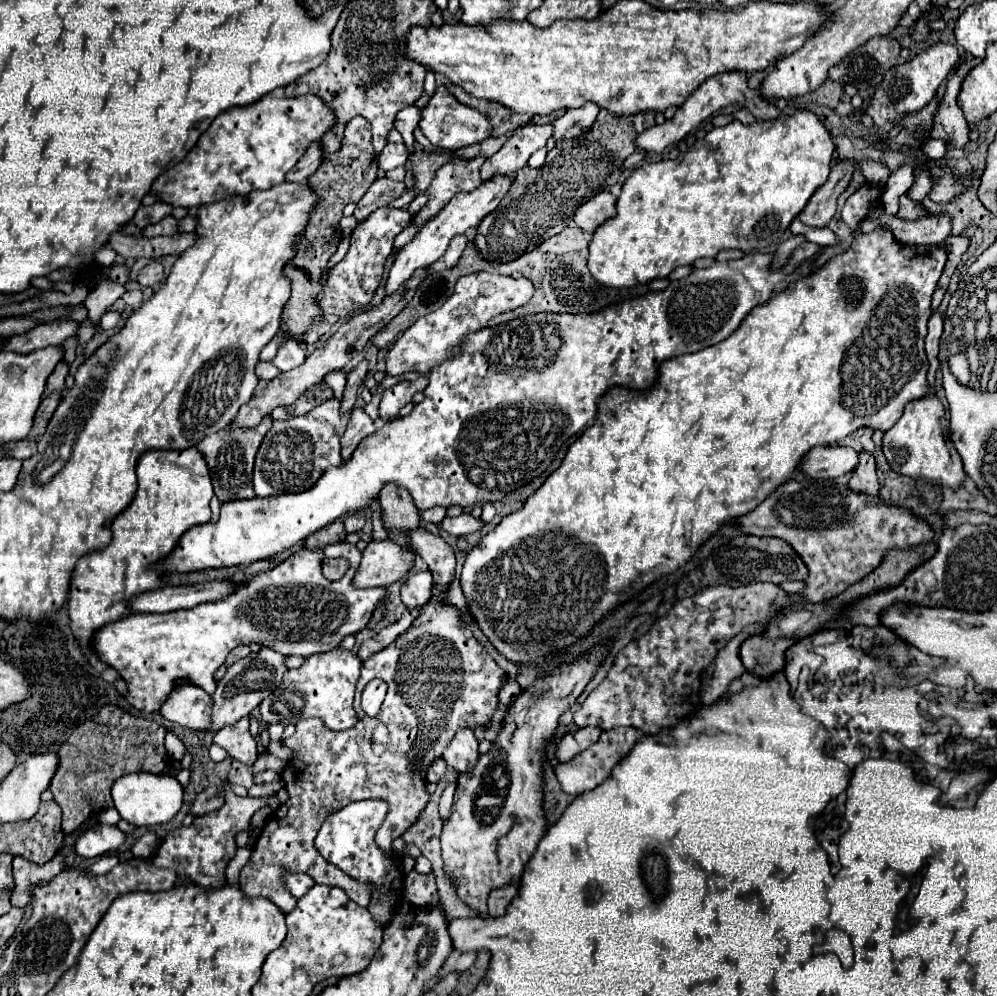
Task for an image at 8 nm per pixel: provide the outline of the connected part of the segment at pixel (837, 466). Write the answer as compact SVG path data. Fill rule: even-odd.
M818 446L812 448L804 462L800 462L800 472L810 478L836 478L852 472L858 462L858 452L846 446Z

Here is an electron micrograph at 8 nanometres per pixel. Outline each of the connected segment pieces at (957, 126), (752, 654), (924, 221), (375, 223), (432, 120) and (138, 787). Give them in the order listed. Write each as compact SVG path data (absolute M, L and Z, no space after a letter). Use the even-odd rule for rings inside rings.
M974 58L970 62L960 64L950 80L946 82L944 98L938 102L938 110L932 118L932 132L930 138L942 138L948 142L950 148L962 148L968 142L968 122L964 120L960 108L956 106L956 96L960 90L960 84L970 68L974 68L980 60Z
M750 636L740 648L740 658L748 672L758 678L768 678L784 668L784 654L796 642L796 638L766 638Z
M878 208L870 218L866 218L862 222L862 230L872 232L874 228L888 226L892 234L904 244L942 244L952 230L952 220L948 214L940 214L940 216L928 214L922 216L920 220L900 220L898 216L890 216L882 212L884 210Z
M378 208L376 212L372 212L372 216L368 216L368 220L358 222L356 230L350 236L348 254L344 256L342 262L338 262L332 268L330 278L318 296L318 306L324 312L326 324L334 324L336 320L342 320L342 318L346 320L354 312L360 312L362 308L370 306L370 300L372 300L376 288L382 282L384 262L392 252L394 238L398 232L402 232L406 228L406 224L410 224L410 220L412 220L412 216L408 214L408 210Z
M444 86L436 88L436 94L430 98L428 106L422 110L422 120L420 120L420 130L424 136L438 148L442 150L458 150L470 144L478 144L486 138L490 138L490 120L480 114L474 108L462 106Z
M126 774L118 778L112 786L112 800L122 820L130 822L136 828L148 828L156 824L170 822L178 810L182 808L182 786L174 776L158 776L158 774Z

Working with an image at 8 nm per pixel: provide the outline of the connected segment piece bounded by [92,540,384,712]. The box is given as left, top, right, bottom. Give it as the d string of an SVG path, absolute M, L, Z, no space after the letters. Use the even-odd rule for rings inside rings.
M346 540L328 544L326 548L316 548L316 550L302 548L290 558L286 558L284 562L280 562L276 568L260 572L256 578L244 582L244 586L240 586L236 592L232 592L232 596L226 596L224 600L204 602L204 604L198 604L196 608L174 610L166 614L132 614L132 616L126 616L124 620L104 624L102 632L96 632L96 636L92 636L92 652L96 652L96 656L104 664L114 668L120 674L120 678L128 684L128 692L124 698L128 700L128 704L132 704L140 712L156 712L178 680L186 680L206 690L208 694L212 694L216 688L216 682L212 680L212 676L216 668L224 664L226 654L236 646L260 644L266 648L274 648L282 656L306 658L310 654L334 650L340 646L340 642L346 636L358 634L362 628L366 628L370 622L370 616L374 614L376 606L384 598L384 588L360 590L352 584L352 578L354 578L356 568L360 566L360 560L362 560L362 550L358 550L354 544L348 544ZM338 556L348 558L350 570L346 572L342 580L330 582L322 576L322 560L338 558Z

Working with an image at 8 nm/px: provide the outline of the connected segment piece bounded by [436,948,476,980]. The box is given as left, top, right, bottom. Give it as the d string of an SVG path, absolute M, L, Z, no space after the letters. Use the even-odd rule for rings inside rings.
M454 948L452 954L448 956L448 962L444 962L444 966L440 968L436 980L444 980L452 972L464 972L464 970L468 970L474 964L474 960L476 960L476 952L458 952Z

